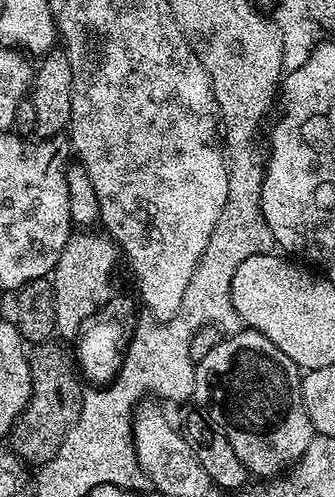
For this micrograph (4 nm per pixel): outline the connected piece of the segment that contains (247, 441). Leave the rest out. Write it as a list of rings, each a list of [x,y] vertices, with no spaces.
[[[242,329],[238,335],[217,343],[205,356],[198,358],[193,373],[192,402],[205,407],[214,428],[226,435],[231,441],[231,449],[239,456],[239,461],[249,471],[250,476],[269,475],[277,477],[282,474],[285,462],[288,464],[294,457],[300,457],[311,445],[315,432],[307,417],[307,409],[301,396],[301,380],[303,371],[298,365],[272,344],[263,333],[250,329]]]

